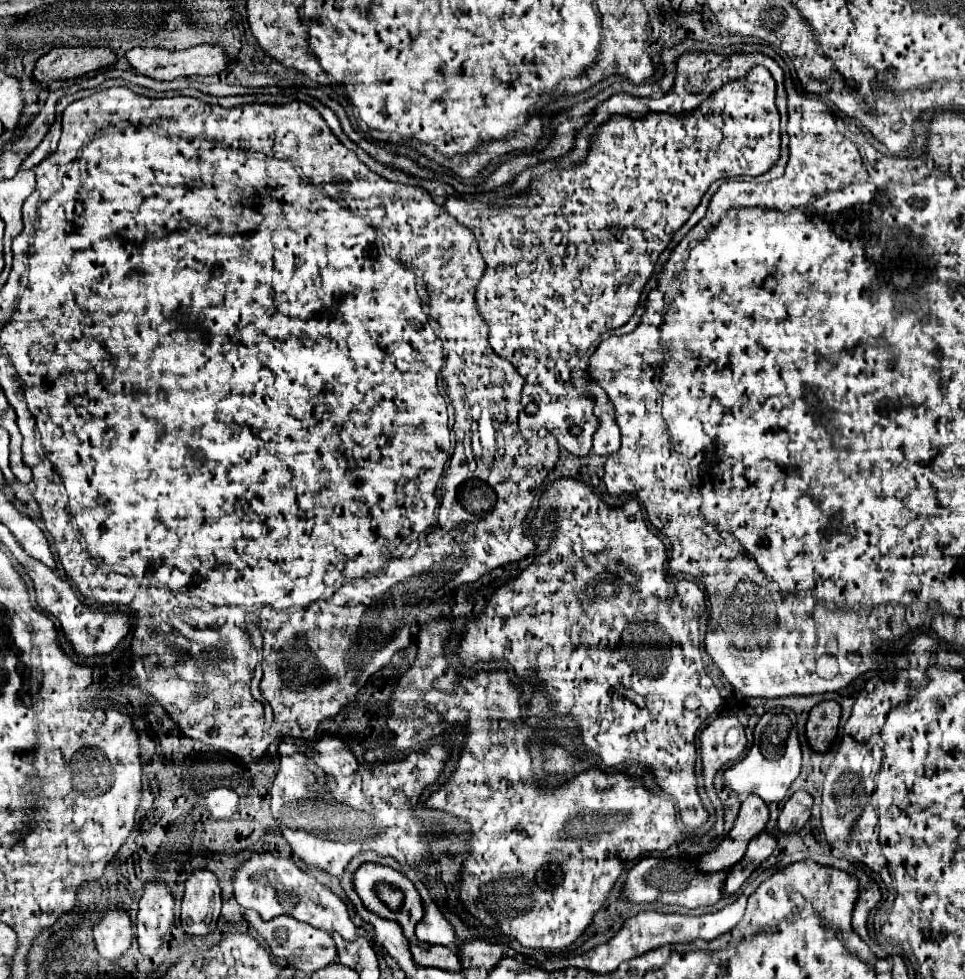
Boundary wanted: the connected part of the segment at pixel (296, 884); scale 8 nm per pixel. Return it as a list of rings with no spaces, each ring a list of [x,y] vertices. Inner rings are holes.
[[[269,852],[253,854],[249,860],[239,864],[233,894],[243,908],[257,910],[263,920],[273,920],[279,914],[287,914],[325,932],[337,930],[345,940],[353,940],[357,936],[345,902],[329,888],[321,886],[313,876],[301,872],[289,858],[275,858]]]

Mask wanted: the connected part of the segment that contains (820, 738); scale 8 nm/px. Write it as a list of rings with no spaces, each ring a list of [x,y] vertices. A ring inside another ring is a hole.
[[[831,700],[819,702],[809,712],[809,720],[805,726],[805,738],[815,752],[825,754],[833,748],[833,742],[837,738],[839,718],[841,718],[841,706]]]

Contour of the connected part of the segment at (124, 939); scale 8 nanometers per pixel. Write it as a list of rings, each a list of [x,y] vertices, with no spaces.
[[[109,906],[103,914],[103,920],[93,930],[97,950],[107,960],[117,960],[123,952],[129,950],[133,940],[133,926],[129,914],[123,908]]]

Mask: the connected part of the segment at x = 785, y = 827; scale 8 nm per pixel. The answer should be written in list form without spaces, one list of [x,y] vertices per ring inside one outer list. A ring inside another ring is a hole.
[[[801,790],[795,792],[785,802],[785,806],[777,818],[777,830],[785,832],[785,834],[799,832],[811,816],[811,806],[813,806],[813,798],[807,792],[801,792]]]

